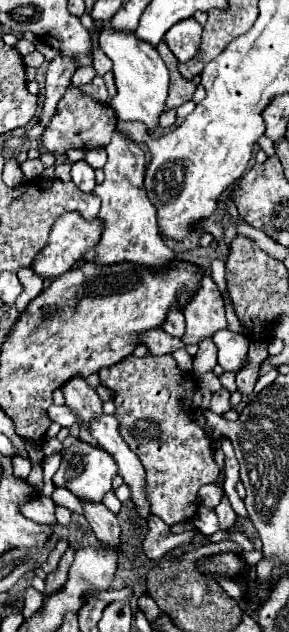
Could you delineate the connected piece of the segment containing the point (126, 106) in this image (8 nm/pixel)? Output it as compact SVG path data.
M106 28L100 34L100 48L106 52L106 56L114 62L114 80L118 94L112 100L112 108L118 116L118 120L128 122L142 122L150 132L158 130L160 114L166 108L168 98L168 68L164 60L158 56L156 48L152 48L148 42L138 40L132 32L116 32L112 28Z

